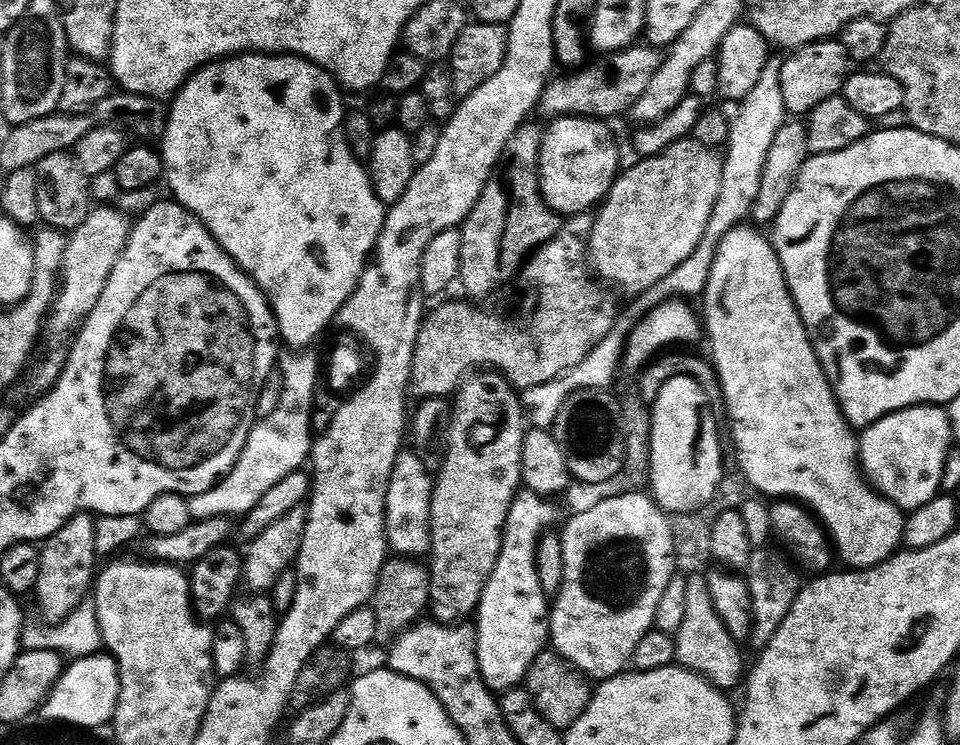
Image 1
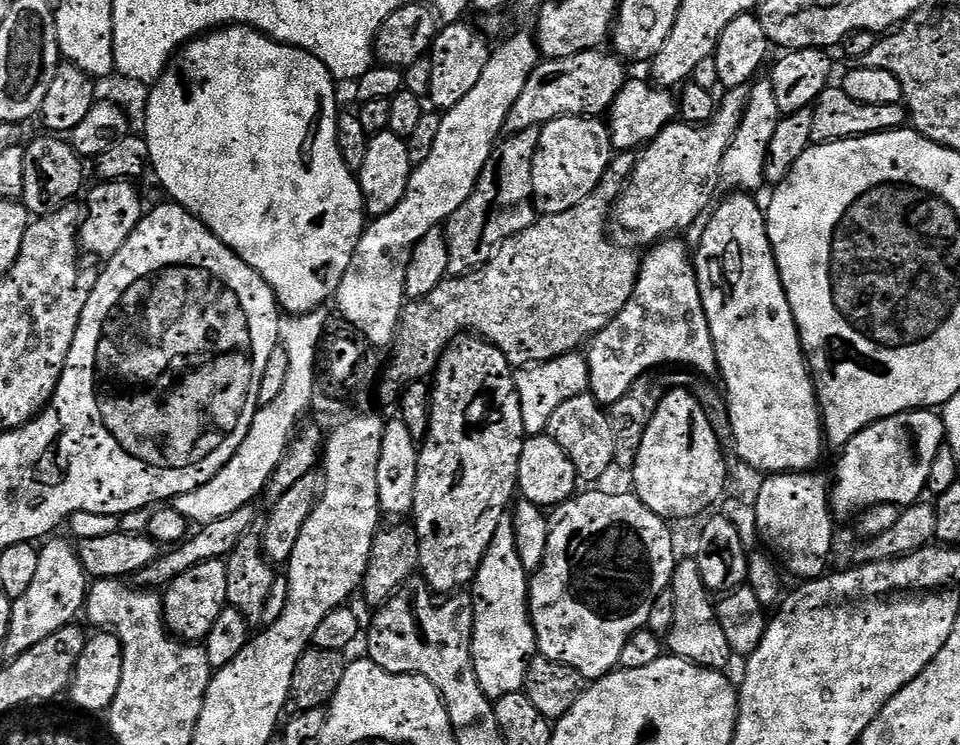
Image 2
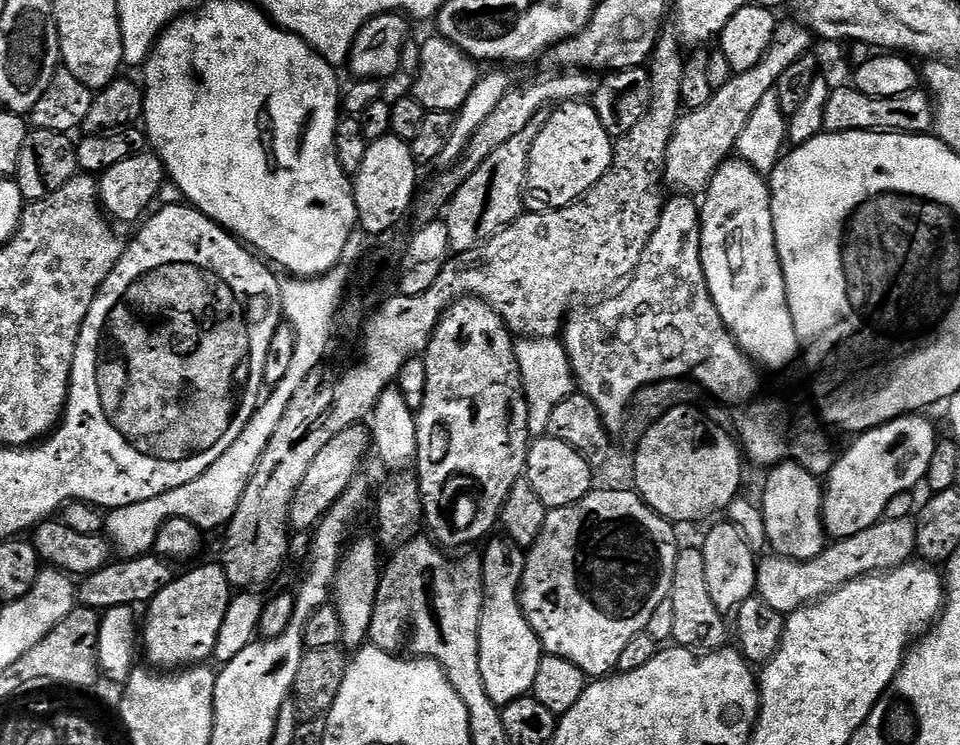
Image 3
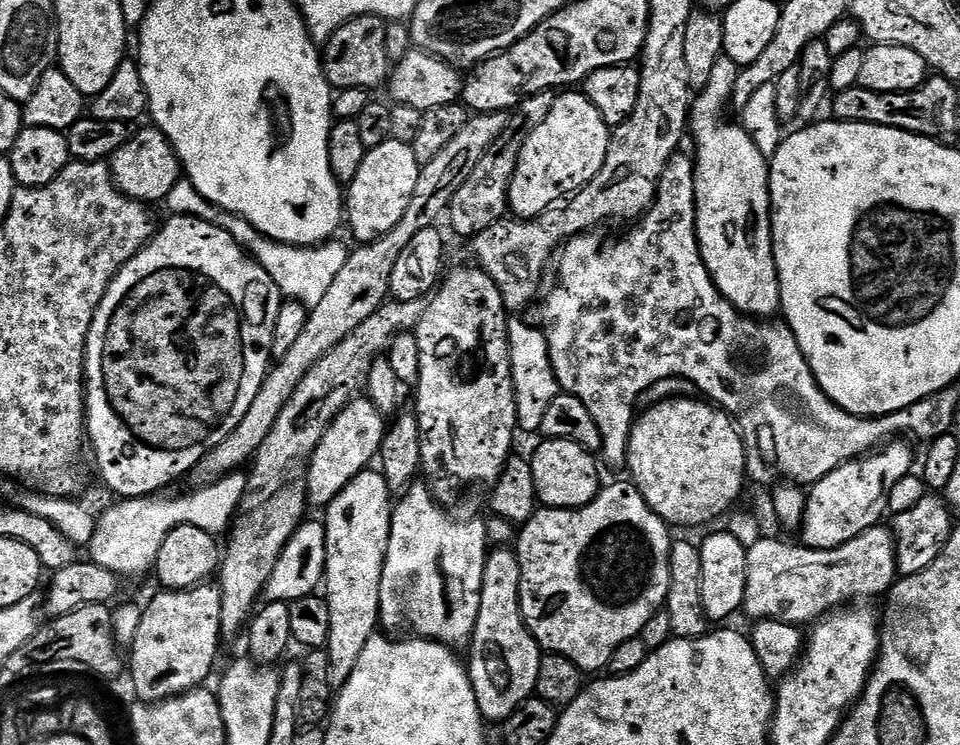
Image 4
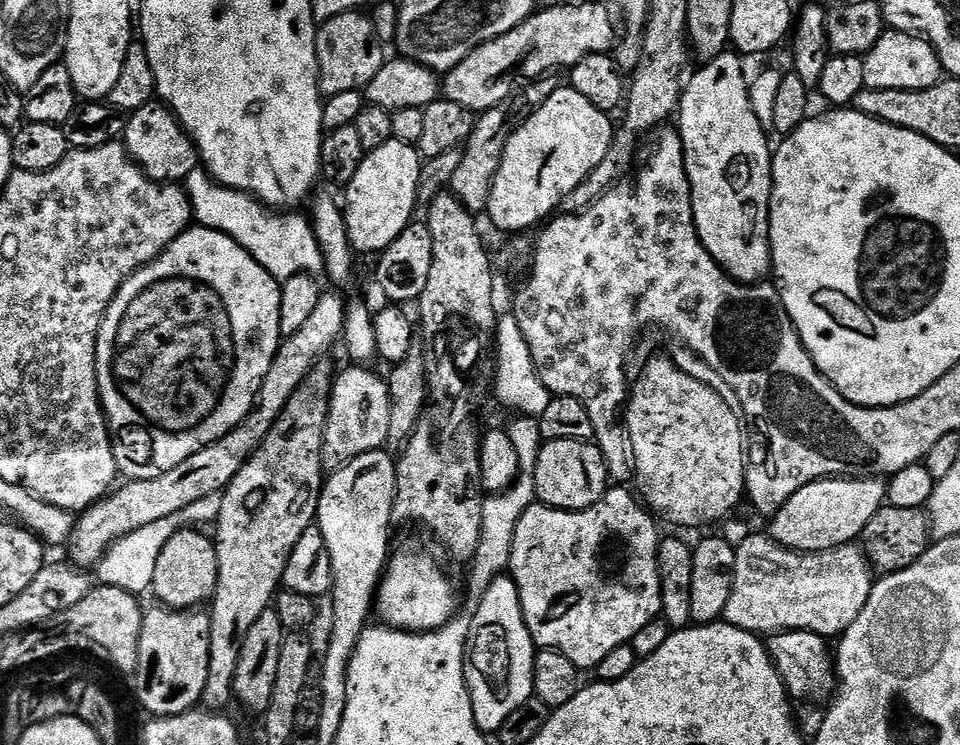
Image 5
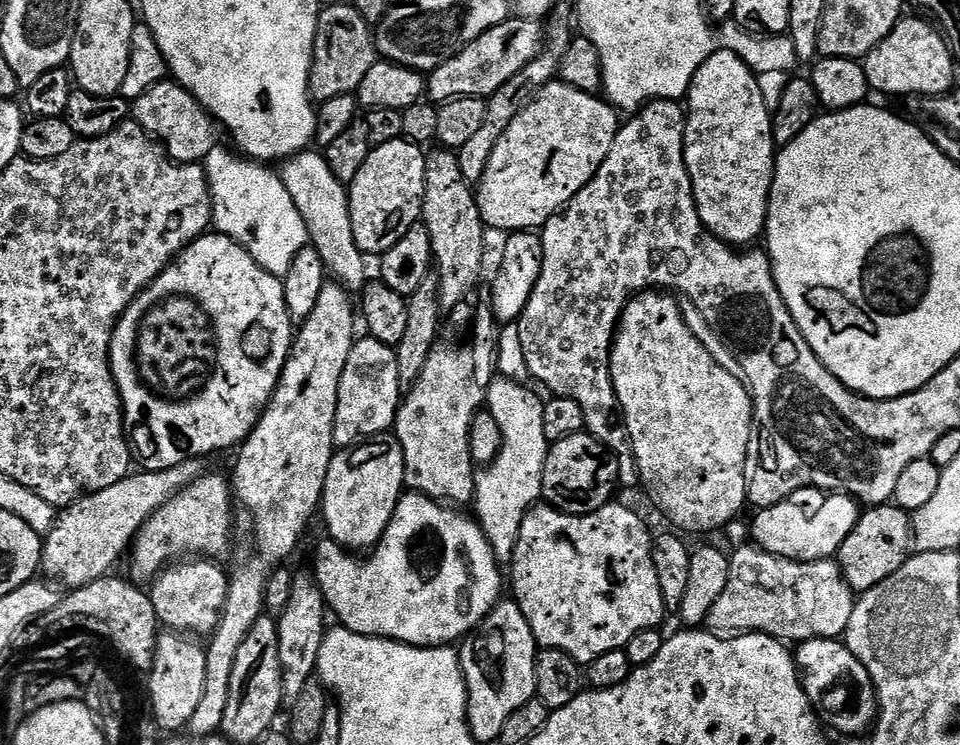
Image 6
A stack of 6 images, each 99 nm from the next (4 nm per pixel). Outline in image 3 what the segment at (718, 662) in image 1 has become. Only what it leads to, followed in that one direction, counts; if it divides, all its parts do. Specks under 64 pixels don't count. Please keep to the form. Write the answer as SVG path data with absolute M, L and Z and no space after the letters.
M681 548L674 562L672 589L668 601L674 606L674 634L672 640L679 647L693 650L715 650L729 643L730 628L724 625L725 617L710 599L706 586L706 558L699 548Z

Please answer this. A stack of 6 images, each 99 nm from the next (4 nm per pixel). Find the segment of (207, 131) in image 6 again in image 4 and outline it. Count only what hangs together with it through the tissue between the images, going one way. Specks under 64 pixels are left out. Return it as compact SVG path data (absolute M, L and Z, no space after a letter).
M147 126L133 131L131 138L110 158L112 179L117 188L132 200L138 200L145 206L153 206L167 201L170 190L174 190L176 183L182 178L180 159L174 146L155 126Z

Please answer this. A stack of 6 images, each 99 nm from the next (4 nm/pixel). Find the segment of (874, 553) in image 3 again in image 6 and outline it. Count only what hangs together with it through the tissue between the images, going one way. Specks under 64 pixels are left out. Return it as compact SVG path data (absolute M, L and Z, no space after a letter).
M755 546L737 548L730 556L730 582L722 590L718 602L710 609L706 624L717 634L743 634L761 632L773 636L775 640L799 642L826 638L834 640L843 637L850 626L850 614L854 614L857 597L846 582L839 564L835 559L801 562L775 556Z

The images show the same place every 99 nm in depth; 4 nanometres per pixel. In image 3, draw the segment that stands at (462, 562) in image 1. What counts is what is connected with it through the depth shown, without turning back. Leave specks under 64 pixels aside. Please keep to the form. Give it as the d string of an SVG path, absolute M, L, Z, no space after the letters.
M465 298L457 300L444 312L444 317L438 322L434 334L428 343L428 349L422 353L426 366L426 398L422 398L422 406L416 412L416 429L418 430L418 450L414 471L420 478L420 497L424 503L424 519L426 528L433 532L435 543L445 550L460 548L463 544L472 544L475 540L483 541L489 535L492 527L497 527L503 504L507 501L511 488L519 481L528 467L528 449L530 435L527 426L527 402L523 392L523 382L520 377L519 364L515 358L516 345L506 322L485 300Z

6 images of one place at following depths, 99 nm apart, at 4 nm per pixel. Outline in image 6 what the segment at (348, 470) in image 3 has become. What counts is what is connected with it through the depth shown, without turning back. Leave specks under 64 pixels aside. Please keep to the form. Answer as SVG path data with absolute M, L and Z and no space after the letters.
M365 335L357 339L356 345L350 350L350 358L346 358L346 370L342 370L342 382L338 382L338 410L334 414L334 442L337 449L350 448L371 440L374 436L383 436L395 425L396 409L402 399L402 385L398 378L398 362L396 349L391 344L383 344Z

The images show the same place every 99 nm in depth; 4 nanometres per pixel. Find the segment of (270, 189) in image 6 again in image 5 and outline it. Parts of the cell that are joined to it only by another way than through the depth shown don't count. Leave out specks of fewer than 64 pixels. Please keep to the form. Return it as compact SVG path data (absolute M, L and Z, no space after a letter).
M197 166L186 181L192 215L202 228L213 228L238 242L278 281L289 280L303 272L316 274L323 269L324 256L316 241L311 223L296 214L281 214L260 203L255 196L227 188L212 179L203 167Z

